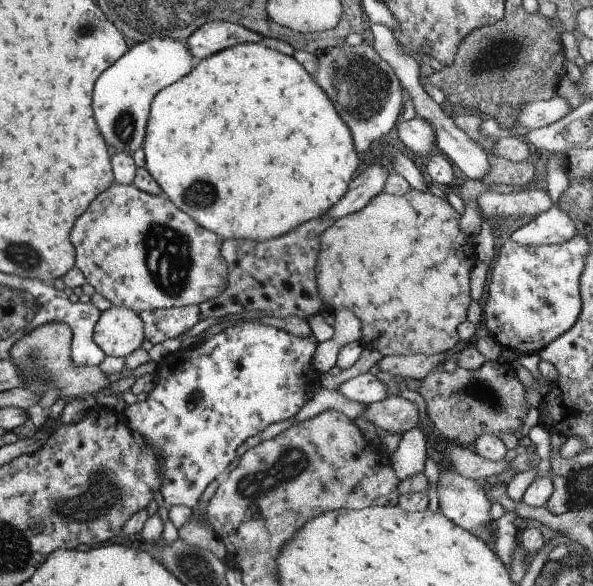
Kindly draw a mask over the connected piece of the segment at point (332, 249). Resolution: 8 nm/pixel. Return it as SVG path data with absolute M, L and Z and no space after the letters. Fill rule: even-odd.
M409 189L403 195L394 196L379 192L374 195L365 207L356 212L337 218L333 225L330 225L320 235L320 250L316 261L316 284L322 299L322 305L327 305L333 313L340 309L348 309L353 312L361 321L360 345L363 349L377 350L382 357L390 355L413 355L434 356L443 354L457 345L457 333L455 327L465 321L465 313L470 301L470 271L476 264L476 239L475 236L463 233L459 229L460 218L463 215L453 210L453 207L445 198L439 198L428 191L422 192L416 189Z

